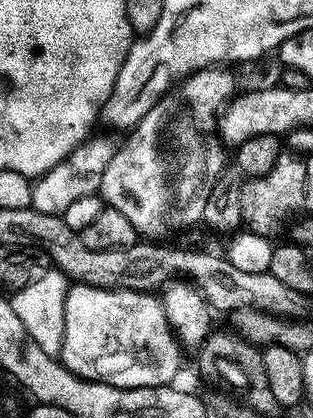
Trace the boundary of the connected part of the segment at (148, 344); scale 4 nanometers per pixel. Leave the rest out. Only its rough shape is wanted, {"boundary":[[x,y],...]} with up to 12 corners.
{"boundary":[[69,286],[58,358],[115,387],[166,387],[181,344],[163,302]]}

